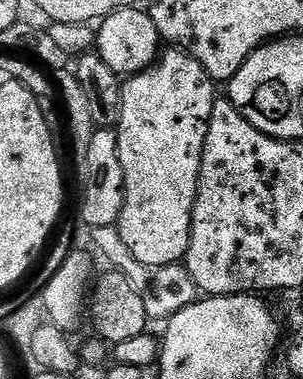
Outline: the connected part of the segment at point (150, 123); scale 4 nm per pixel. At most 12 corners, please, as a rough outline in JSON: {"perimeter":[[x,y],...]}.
{"perimeter":[[167,48],[122,83],[121,240],[187,256],[216,83]]}

